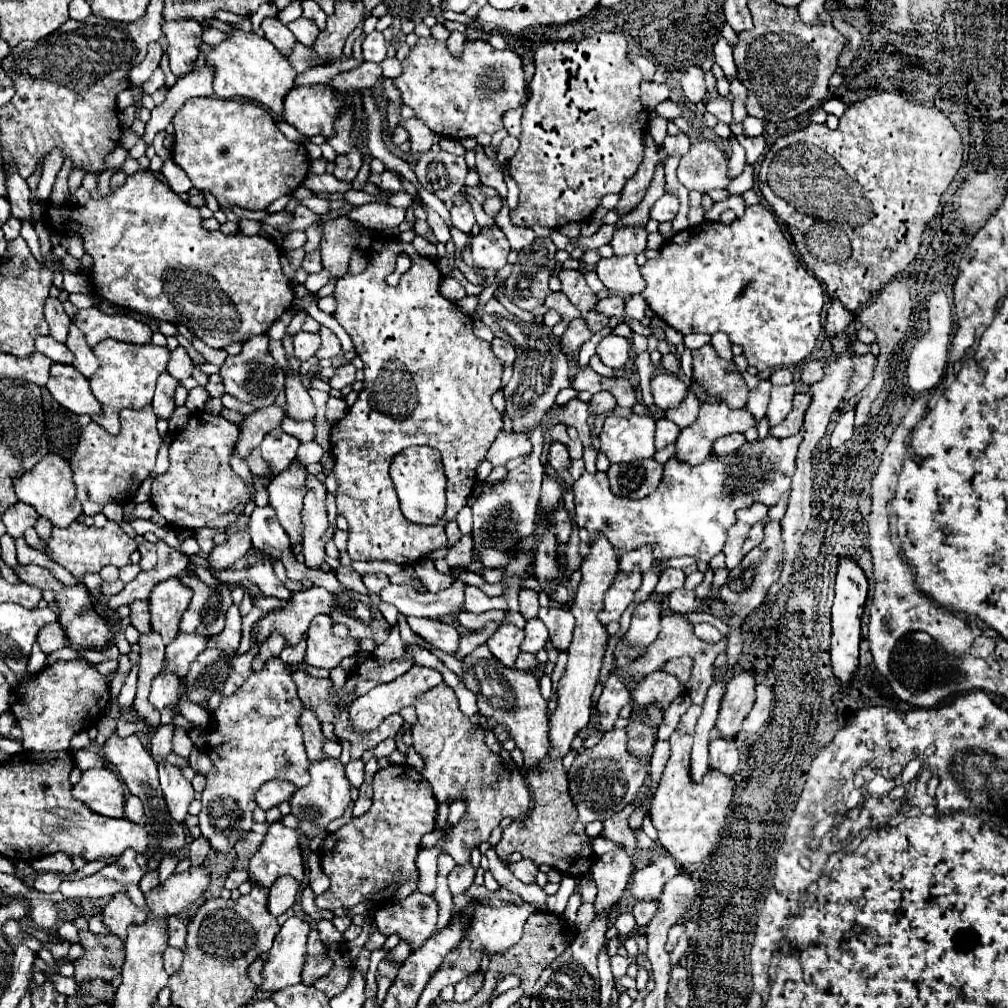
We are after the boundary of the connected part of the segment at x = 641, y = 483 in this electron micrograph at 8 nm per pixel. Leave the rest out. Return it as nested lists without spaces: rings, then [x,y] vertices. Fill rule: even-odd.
[[[652,458],[630,464],[612,464],[606,474],[610,480],[610,490],[616,496],[640,500],[658,488],[662,480],[662,464]]]

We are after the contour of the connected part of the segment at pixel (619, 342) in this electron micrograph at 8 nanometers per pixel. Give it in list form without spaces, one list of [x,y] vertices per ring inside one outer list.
[[[608,334],[596,348],[596,354],[600,356],[600,360],[610,366],[610,368],[622,368],[628,362],[628,350],[630,350],[630,342],[622,336],[616,334]]]

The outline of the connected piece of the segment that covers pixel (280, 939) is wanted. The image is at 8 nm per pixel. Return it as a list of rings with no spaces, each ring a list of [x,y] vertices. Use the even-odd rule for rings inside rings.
[[[296,916],[288,918],[282,924],[268,952],[270,956],[262,968],[262,978],[264,978],[264,982],[260,984],[262,994],[270,996],[280,988],[300,982],[308,932],[310,932],[308,922]]]

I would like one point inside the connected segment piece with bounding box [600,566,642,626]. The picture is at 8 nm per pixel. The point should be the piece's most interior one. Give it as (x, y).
(621, 593)

